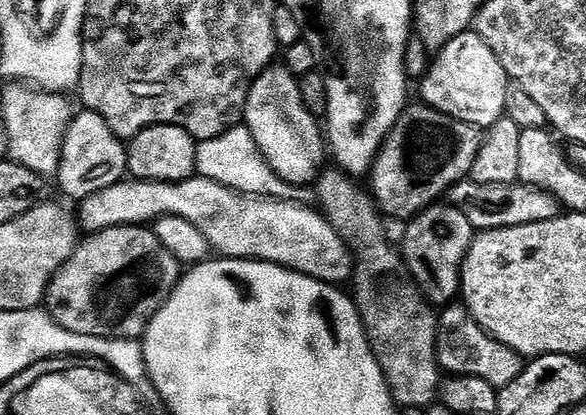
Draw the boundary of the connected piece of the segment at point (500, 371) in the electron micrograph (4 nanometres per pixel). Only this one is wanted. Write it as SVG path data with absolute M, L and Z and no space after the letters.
M451 303L441 310L438 317L438 363L447 374L467 373L492 383L494 389L503 389L524 368L521 353L491 337L462 303Z

